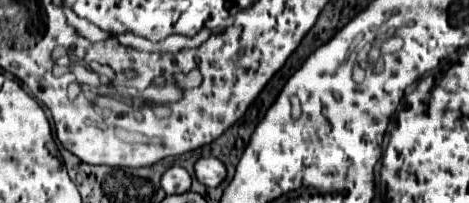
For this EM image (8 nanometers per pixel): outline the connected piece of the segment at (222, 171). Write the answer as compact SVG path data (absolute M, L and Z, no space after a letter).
M210 156L210 158L198 158L196 164L194 164L194 172L196 172L196 178L204 184L204 186L218 186L224 178L226 178L226 168L224 164Z

